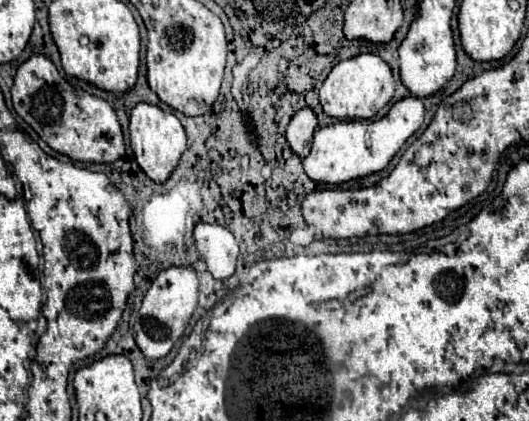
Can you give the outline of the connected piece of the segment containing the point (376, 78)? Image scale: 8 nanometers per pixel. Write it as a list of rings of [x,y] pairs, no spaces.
[[[372,53],[340,61],[320,87],[320,105],[326,115],[336,119],[370,119],[388,105],[394,95],[394,79],[386,61]]]

